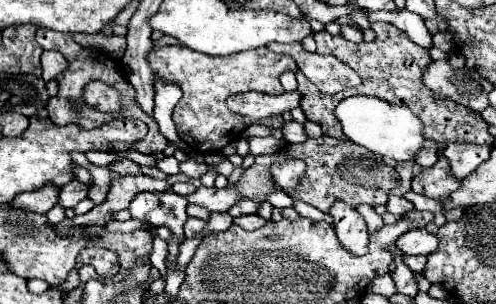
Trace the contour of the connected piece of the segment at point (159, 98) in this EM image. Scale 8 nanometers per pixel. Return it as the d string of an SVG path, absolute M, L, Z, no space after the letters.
M155 78L155 120L161 128L161 132L165 134L165 138L175 144L177 148L181 148L183 152L187 152L187 144L177 136L175 132L175 124L171 120L171 112L173 112L173 106L179 102L179 96L181 96L181 90L177 86L171 86L171 84L161 84L157 78Z

